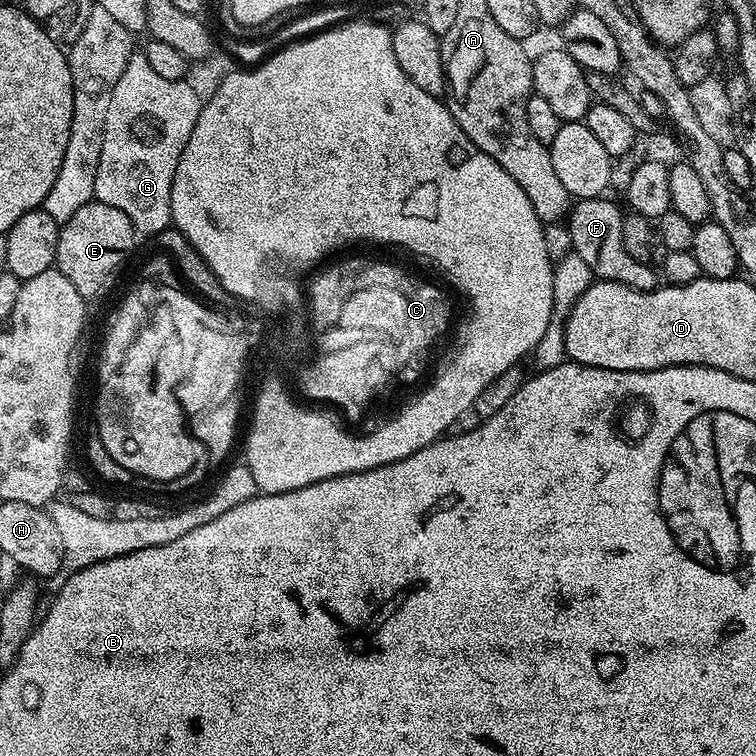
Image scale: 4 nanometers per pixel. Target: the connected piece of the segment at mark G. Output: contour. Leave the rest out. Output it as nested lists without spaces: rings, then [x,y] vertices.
[[[133,54],[126,62],[126,70],[122,70],[122,78],[118,78],[118,86],[114,86],[110,111],[106,114],[106,138],[102,142],[102,158],[94,174],[94,197],[106,206],[122,210],[137,233],[155,234],[172,224],[170,190],[174,170],[178,170],[178,158],[182,158],[182,150],[186,142],[190,142],[190,134],[194,131],[194,122],[198,122],[201,107],[202,101],[185,79],[162,78],[143,54]]]

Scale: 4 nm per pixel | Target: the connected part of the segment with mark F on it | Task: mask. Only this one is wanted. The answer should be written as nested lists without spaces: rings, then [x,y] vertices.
[[[595,196],[589,200],[576,200],[573,203],[566,223],[572,239],[572,251],[586,262],[596,280],[618,282],[634,290],[649,292],[658,286],[658,272],[651,263],[633,258],[622,246],[622,222],[625,213],[609,198]]]

